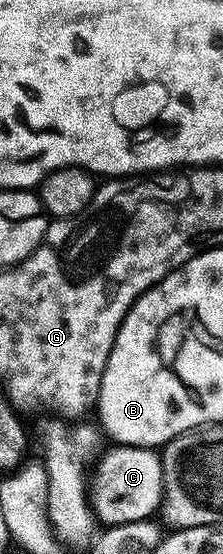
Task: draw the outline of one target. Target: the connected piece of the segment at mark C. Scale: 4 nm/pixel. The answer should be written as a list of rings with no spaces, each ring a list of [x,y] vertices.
[[[120,444],[106,449],[95,468],[95,481],[91,486],[91,505],[98,519],[105,526],[118,526],[135,520],[153,518],[161,509],[161,499],[165,496],[161,456],[156,449],[147,446],[122,446]]]

